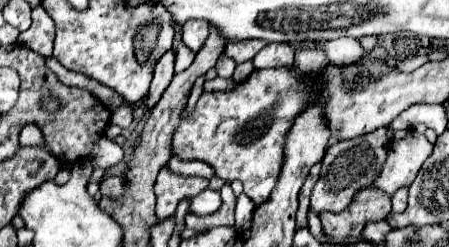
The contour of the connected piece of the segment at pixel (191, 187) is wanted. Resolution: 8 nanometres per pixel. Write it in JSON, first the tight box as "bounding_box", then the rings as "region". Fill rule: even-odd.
{"bounding_box":[154,167,208,217],"region":[[[166,167],[160,169],[160,175],[156,179],[154,191],[156,191],[156,217],[172,217],[178,203],[188,197],[188,193],[200,193],[208,187],[208,179],[202,177],[182,177],[170,173]]]}

